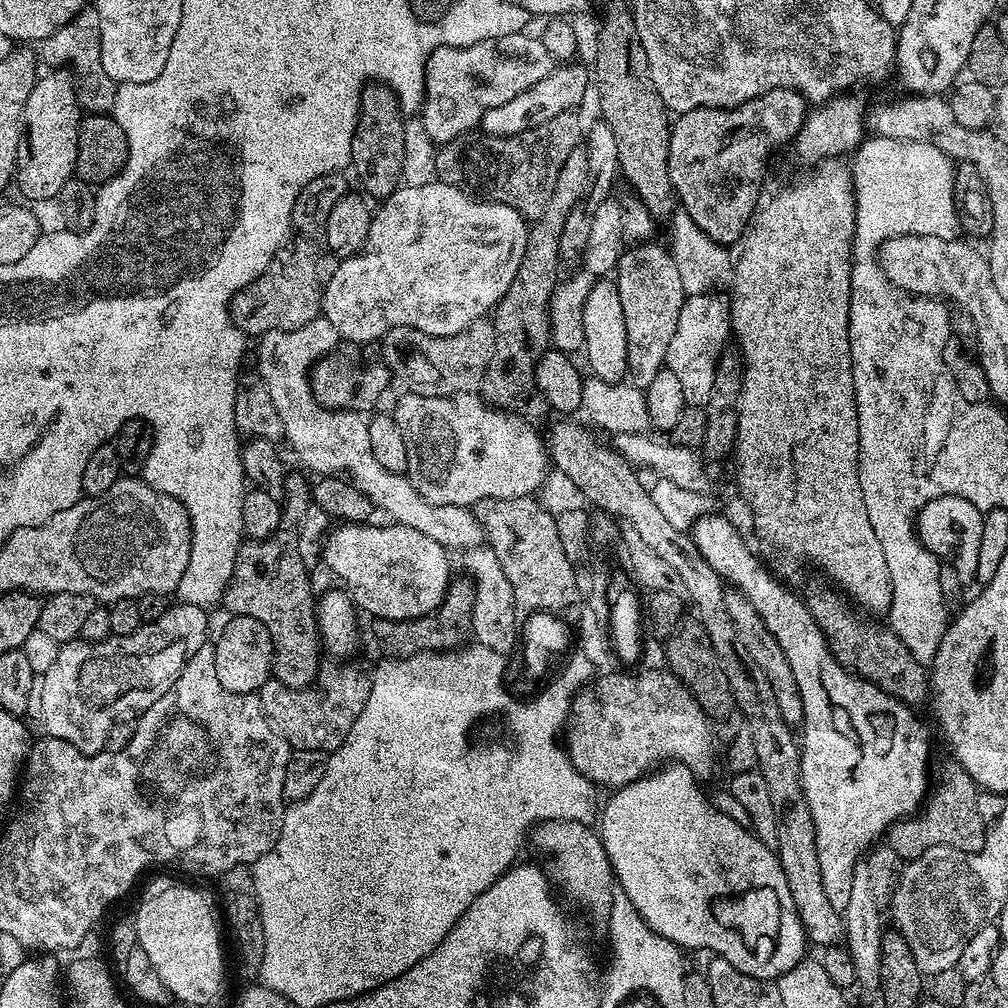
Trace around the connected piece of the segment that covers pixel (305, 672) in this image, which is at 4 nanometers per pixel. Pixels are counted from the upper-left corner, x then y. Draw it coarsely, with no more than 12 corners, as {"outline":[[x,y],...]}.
{"outline":[[285,475],[281,530],[241,543],[221,603],[269,631],[271,675],[308,688],[322,667],[309,510]]}

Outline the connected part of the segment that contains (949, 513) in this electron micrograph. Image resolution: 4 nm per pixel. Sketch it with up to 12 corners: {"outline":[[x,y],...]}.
{"outline":[[958,495],[916,519],[923,547],[977,579],[984,513]]}

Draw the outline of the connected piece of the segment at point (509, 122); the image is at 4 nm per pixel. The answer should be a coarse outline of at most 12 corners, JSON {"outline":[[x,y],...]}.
{"outline":[[580,62],[486,110],[486,136],[522,134],[579,109],[590,92]]}

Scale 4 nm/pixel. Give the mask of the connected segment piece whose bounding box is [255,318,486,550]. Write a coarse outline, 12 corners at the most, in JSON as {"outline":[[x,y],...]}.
{"outline":[[323,318],[259,337],[255,367],[283,439],[320,476],[449,550],[486,534],[472,508],[426,502],[370,450],[361,413],[323,408]]}

